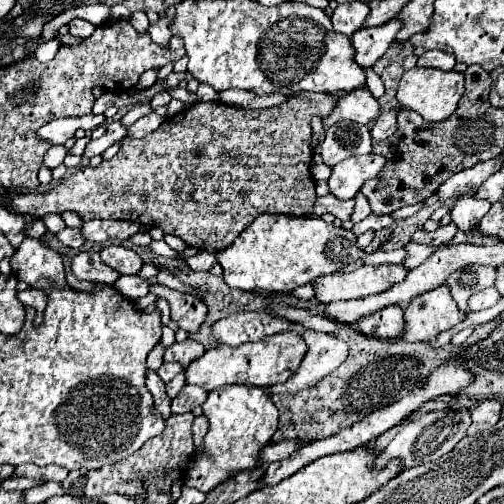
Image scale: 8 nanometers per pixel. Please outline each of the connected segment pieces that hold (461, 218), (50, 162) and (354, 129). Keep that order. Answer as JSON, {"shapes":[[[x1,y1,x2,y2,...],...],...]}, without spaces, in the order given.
{"shapes":[[[463,193,461,197,457,197,457,203,455,207,451,209,451,217,453,217,453,223,461,229,461,231,469,231,473,229,481,217,489,211,491,203,485,201,485,199,475,199,471,193]],[[53,145,51,148,52,149,49,149,44,155,43,163,50,170,53,170,63,163,63,160,67,155,68,150,63,149,65,148,64,145]],[[339,121,333,129,325,131,325,141,321,143,321,157,325,165,335,165,347,157,367,153,371,153,371,135,367,125]]]}

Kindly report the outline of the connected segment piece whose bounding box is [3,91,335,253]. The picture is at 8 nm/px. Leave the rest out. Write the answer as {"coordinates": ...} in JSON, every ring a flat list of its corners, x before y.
{"coordinates":[[297,93,293,97,289,97,289,101,277,109,237,109,233,105,225,105,221,101,209,101,209,103,195,103,189,109,183,109,181,113,177,113,175,117,167,117,163,121,163,125,159,129,155,129,153,133,141,137,141,139,125,139,119,153,113,159,103,159,97,167,81,167,75,173,71,173,69,177,65,177,63,181,59,181,53,189,47,191,5,191,7,201,3,201,3,207,9,209,11,213,17,215,31,215,31,217,43,217,47,213,63,213,63,211,73,211,77,213,83,221,89,219,121,219,121,221,133,221,133,223,141,223,141,225,151,225,151,227,161,227,165,233,175,235,179,239,183,239,189,247,195,247,199,251,221,251,225,247,229,247,237,235,251,223,255,221,255,217,263,215,263,213,285,213,285,215,309,215,313,209,313,201,317,199,315,195,315,185,313,185,313,177,311,177,311,159,313,153,309,149,309,137,311,137,311,117,313,115,321,115,327,117,329,109,333,109,333,97,331,93]]}

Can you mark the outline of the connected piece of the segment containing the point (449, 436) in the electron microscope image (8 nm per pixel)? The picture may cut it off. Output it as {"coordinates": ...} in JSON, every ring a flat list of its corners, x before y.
{"coordinates":[[465,409,425,413,425,415,421,415,419,419,411,421,407,427,403,427,403,429,393,437,393,441,387,445,387,449,377,455,373,467,375,467,375,469,383,469,391,459,399,459,399,461,401,461,401,467,405,467,405,469,417,467,417,465,421,465,421,463,435,461,435,459,443,457,445,453,449,453,449,451,465,437,469,425,471,425,471,415,469,415,469,411,465,411]]}

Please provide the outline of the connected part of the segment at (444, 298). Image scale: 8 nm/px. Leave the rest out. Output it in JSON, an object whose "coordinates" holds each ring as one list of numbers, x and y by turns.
{"coordinates":[[441,285,429,293,415,297,405,307,405,329,393,341,431,341,441,331,453,329,465,319,465,311,453,301,449,287]]}

